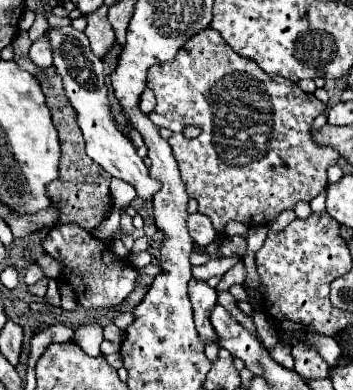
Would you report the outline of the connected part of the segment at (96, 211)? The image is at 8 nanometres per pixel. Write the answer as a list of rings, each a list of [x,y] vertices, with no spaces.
[[[50,67],[46,73],[38,75],[42,91],[46,95],[46,105],[52,113],[52,123],[60,133],[60,147],[62,147],[62,157],[60,157],[60,177],[48,185],[48,197],[58,209],[58,223],[74,223],[82,225],[82,229],[90,231],[94,229],[110,211],[112,211],[112,201],[110,201],[110,191],[108,185],[112,181],[112,175],[108,175],[96,161],[86,157],[84,153],[84,139],[80,133],[80,127],[76,125],[76,113],[64,93],[62,81],[56,75],[54,67]]]

